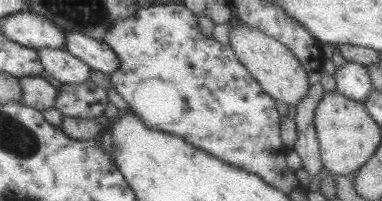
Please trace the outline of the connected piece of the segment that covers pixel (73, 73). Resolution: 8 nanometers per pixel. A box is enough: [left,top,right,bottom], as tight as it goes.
[37,47,91,83]

